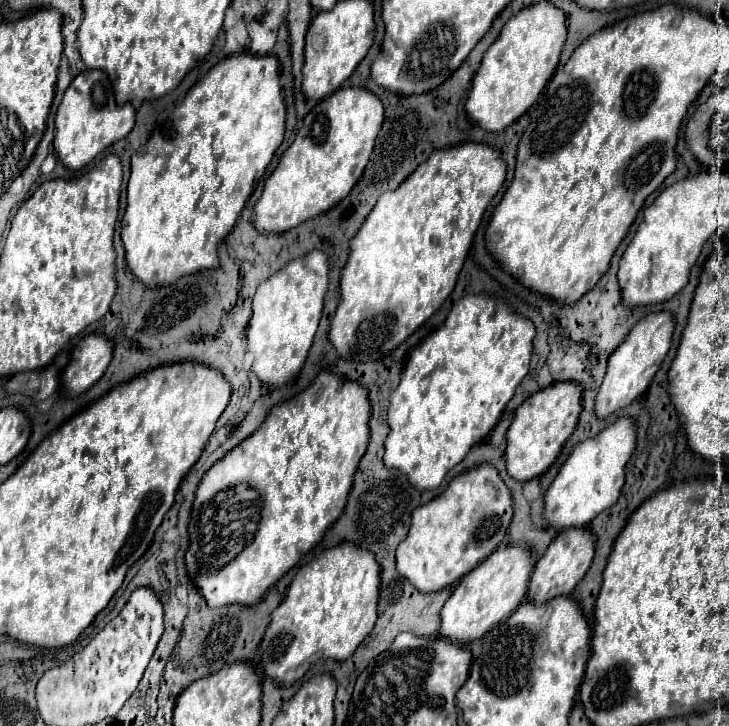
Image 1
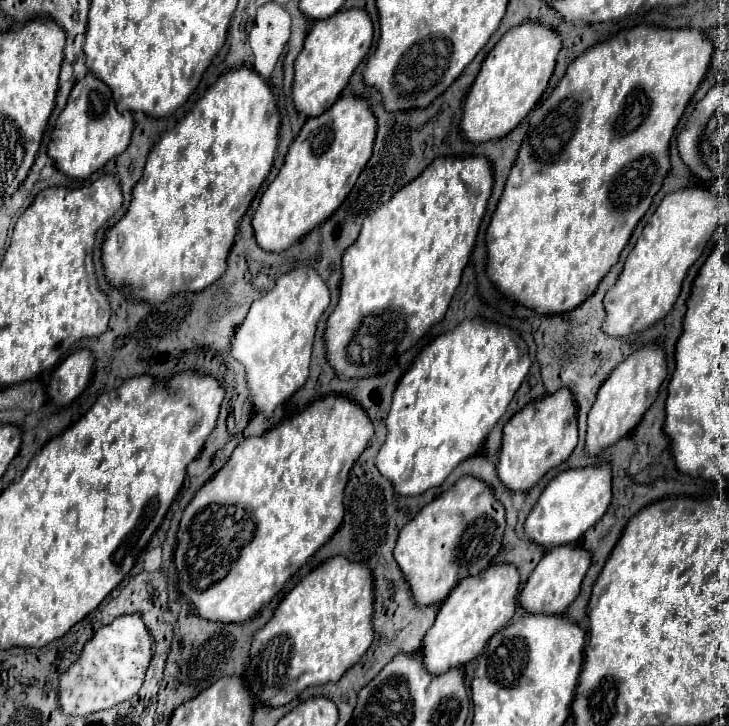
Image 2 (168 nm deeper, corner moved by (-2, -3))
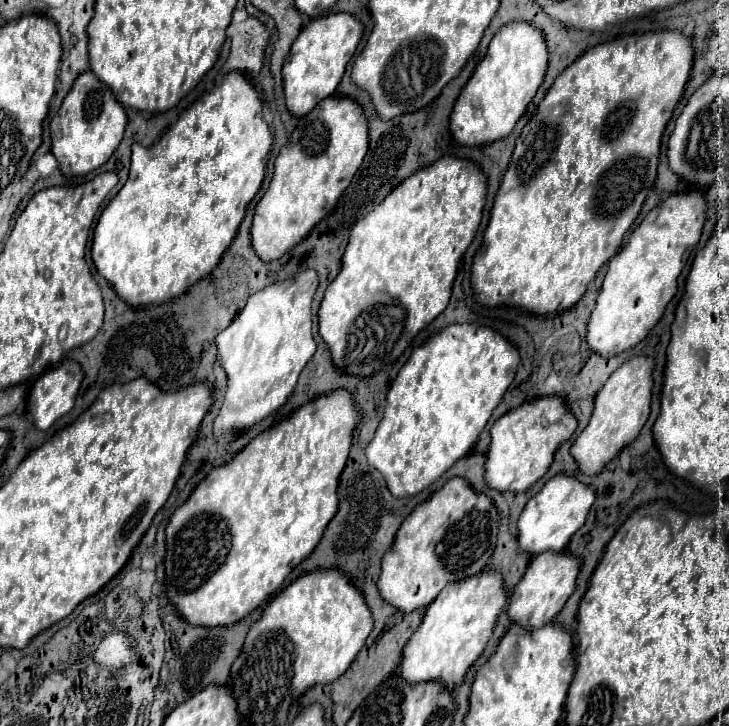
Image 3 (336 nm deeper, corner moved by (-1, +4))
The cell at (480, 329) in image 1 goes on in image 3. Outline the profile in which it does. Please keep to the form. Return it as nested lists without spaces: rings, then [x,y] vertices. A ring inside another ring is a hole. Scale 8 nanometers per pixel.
[[[472,323],[448,325],[428,343],[412,351],[410,359],[392,381],[386,397],[388,403],[384,417],[366,449],[368,463],[382,473],[394,497],[412,497],[420,493],[430,483],[440,479],[460,457],[464,457],[476,445],[478,435],[482,433],[492,411],[498,407],[508,385],[512,383],[518,371],[518,363],[520,355],[506,337],[488,327],[474,327]]]

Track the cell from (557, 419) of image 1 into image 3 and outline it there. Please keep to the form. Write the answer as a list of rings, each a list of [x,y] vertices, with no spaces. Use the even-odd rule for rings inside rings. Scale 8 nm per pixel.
[[[558,395],[540,397],[536,401],[524,403],[506,415],[502,415],[490,435],[492,443],[486,459],[486,479],[498,491],[522,493],[530,489],[550,467],[554,451],[572,437],[576,431],[576,417],[566,407],[566,403]]]

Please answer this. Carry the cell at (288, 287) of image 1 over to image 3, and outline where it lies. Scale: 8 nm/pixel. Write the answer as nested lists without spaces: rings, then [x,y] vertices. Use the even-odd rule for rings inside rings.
[[[300,271],[294,277],[266,285],[264,289],[256,291],[244,305],[244,309],[234,317],[234,321],[216,337],[218,345],[218,361],[222,361],[222,367],[228,375],[228,391],[224,405],[214,421],[214,433],[220,435],[222,431],[234,429],[242,431],[250,425],[262,421],[276,409],[280,409],[288,395],[294,391],[298,375],[302,373],[304,365],[310,361],[310,357],[316,351],[316,343],[312,339],[312,299],[318,289],[318,275],[316,271]]]

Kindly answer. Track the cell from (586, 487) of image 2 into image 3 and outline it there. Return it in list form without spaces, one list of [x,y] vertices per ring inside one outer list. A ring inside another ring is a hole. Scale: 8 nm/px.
[[[558,473],[544,483],[544,487],[526,503],[520,519],[518,519],[518,543],[520,551],[530,555],[538,555],[544,551],[564,551],[568,541],[584,525],[592,503],[596,501],[596,493],[590,485],[572,479],[566,473]]]

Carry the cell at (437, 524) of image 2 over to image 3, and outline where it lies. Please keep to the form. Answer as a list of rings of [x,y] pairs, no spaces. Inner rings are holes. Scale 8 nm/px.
[[[462,477],[450,479],[430,499],[416,505],[400,525],[392,549],[382,559],[380,595],[404,613],[428,607],[446,583],[476,575],[488,565],[500,519],[500,511],[490,497],[472,489]]]

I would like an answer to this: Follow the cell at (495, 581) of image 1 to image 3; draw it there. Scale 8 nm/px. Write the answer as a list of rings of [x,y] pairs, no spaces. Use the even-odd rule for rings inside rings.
[[[480,571],[464,581],[448,583],[430,603],[422,625],[402,651],[398,675],[408,683],[438,679],[448,689],[464,681],[468,667],[482,655],[502,609],[508,605],[504,577],[498,571]]]

